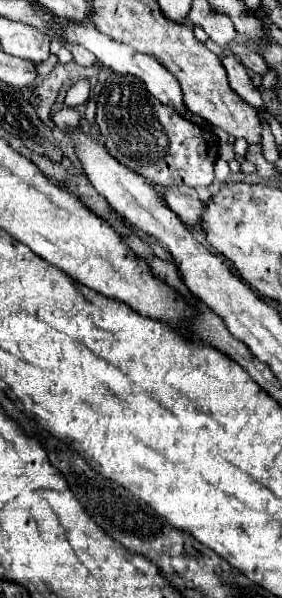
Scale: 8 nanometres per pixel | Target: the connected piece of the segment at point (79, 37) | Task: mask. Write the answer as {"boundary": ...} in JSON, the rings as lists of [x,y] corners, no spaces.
{"boundary":[[[69,22],[69,24],[67,24],[65,36],[67,36],[69,42],[81,44],[81,46],[87,48],[89,52],[93,52],[93,54],[97,56],[97,60],[99,60],[101,64],[105,64],[107,68],[111,68],[113,72],[119,72],[119,74],[135,74],[135,76],[139,76],[139,78],[145,82],[147,90],[149,90],[161,104],[171,106],[179,116],[187,118],[189,122],[195,122],[195,124],[199,124],[199,126],[209,128],[209,124],[207,124],[205,120],[201,120],[199,116],[195,116],[195,114],[191,114],[191,112],[187,110],[187,106],[185,106],[185,102],[183,102],[183,90],[179,90],[179,84],[175,82],[175,78],[171,78],[171,72],[169,72],[165,66],[159,66],[159,62],[155,62],[155,58],[149,58],[147,54],[139,54],[139,52],[135,52],[131,46],[119,44],[119,42],[107,38],[105,34],[101,34],[99,30],[95,30],[95,26],[91,26],[91,24]]]}

